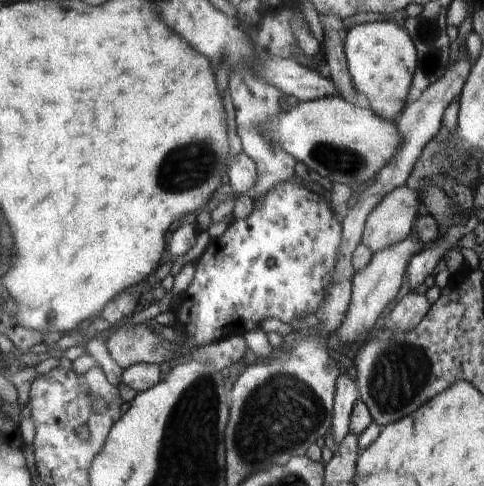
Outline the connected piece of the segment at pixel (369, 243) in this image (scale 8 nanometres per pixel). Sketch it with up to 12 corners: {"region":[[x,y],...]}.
{"region":[[406,184],[368,215],[361,243],[374,253],[411,236],[423,209]]}

